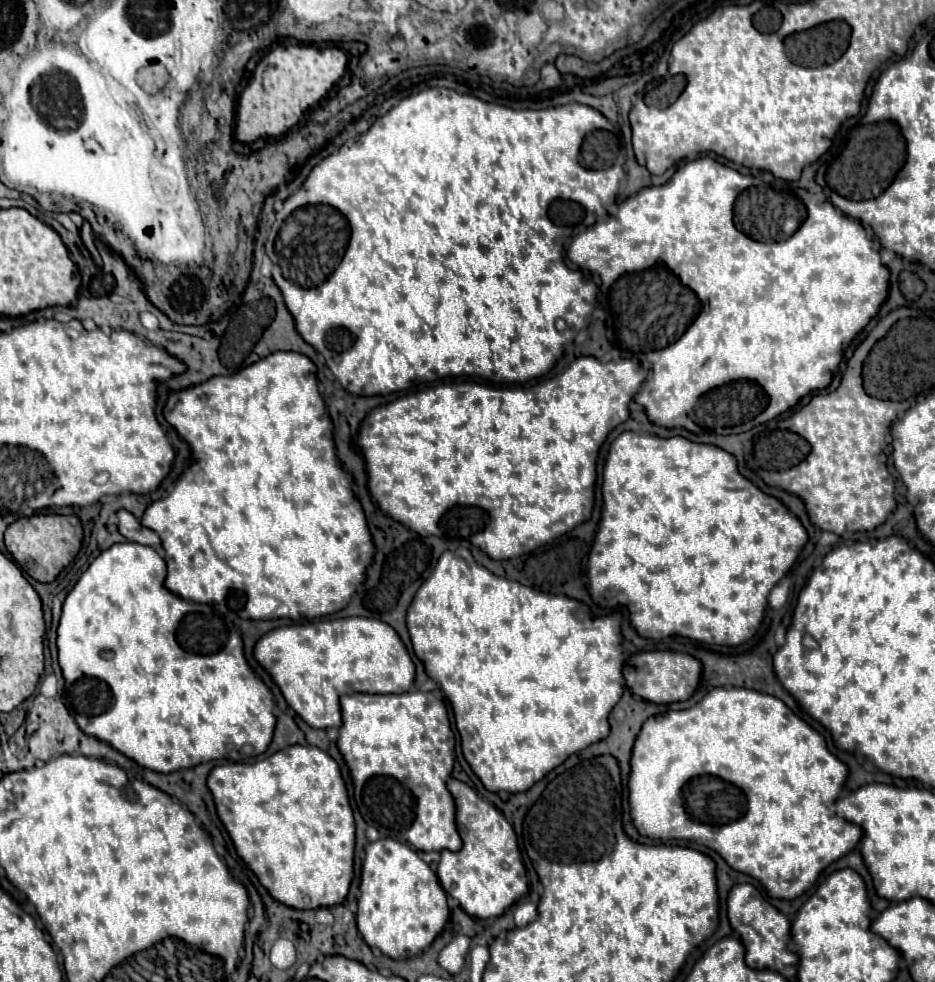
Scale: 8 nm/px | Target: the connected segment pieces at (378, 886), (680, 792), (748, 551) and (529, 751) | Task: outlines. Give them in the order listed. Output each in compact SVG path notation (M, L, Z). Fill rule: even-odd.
M379 839L367 845L359 889L357 927L367 945L381 949L387 957L399 959L421 953L443 931L449 919L447 893L435 871L415 849L397 839Z
M715 687L691 709L667 711L663 715L649 717L643 723L643 729L635 741L633 755L631 755L629 805L631 805L633 823L635 823L635 827L639 823L641 835L647 835L653 839L689 839L699 845L707 845L713 851L717 851L733 869L737 869L741 873L749 873L751 877L759 879L771 897L795 899L819 879L819 875L825 867L829 867L839 857L847 855L863 837L861 827L857 827L855 823L849 823L845 819L839 819L839 817L835 819L835 813L831 809L831 805L835 805L835 801L839 799L845 779L847 779L847 765L827 749L823 735L817 733L811 725L807 725L801 717L797 717L781 699L755 691L755 689L745 689L745 687L733 687L733 689Z
M625 431L621 433L607 455L605 469L603 469L603 517L595 535L593 549L589 553L589 591L595 603L601 607L617 609L625 607L629 609L631 623L637 629L641 637L649 639L663 639L669 635L683 635L695 641L703 641L709 645L741 645L749 641L761 621L767 607L767 595L769 591L779 583L779 579L791 569L795 559L799 557L803 545L807 543L807 531L801 525L801 521L775 497L765 495L757 485L753 485L749 479L745 479L739 473L735 455L727 453L725 449L709 443L695 443L685 437L657 437L649 433L633 433Z
M455 549L455 551L445 551L441 559L437 561L437 567L433 575L419 587L409 611L407 611L407 629L413 641L413 651L415 655L425 663L427 673L431 679L435 679L447 699L453 705L455 711L455 721L457 729L461 735L461 749L475 771L475 775L483 781L483 785L489 791L507 791L507 793L519 793L531 789L537 781L541 781L549 771L553 771L557 765L561 765L569 755L605 739L609 735L609 713L617 705L617 701L623 695L623 635L621 635L621 619L623 615L619 611L593 617L589 621L579 621L573 613L577 609L577 601L567 597L567 595L551 595L551 593L541 593L531 587L525 587L517 581L497 577L483 565L479 565L469 549Z

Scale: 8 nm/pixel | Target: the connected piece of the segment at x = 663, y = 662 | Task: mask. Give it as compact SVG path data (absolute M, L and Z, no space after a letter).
M641 651L637 655L631 655L625 663L623 675L625 675L625 683L627 687L643 697L645 701L651 703L675 703L675 701L687 701L697 685L699 685L699 677L701 677L701 661L687 655L687 653L679 653L679 651Z

